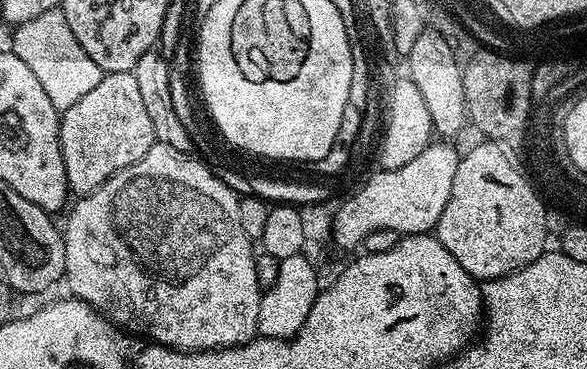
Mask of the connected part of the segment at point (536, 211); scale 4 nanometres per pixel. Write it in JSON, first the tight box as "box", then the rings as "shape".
{"box":[434,143,548,282],"shape":[[[479,143],[460,157],[458,170],[454,170],[454,186],[450,186],[450,198],[434,235],[473,280],[487,282],[524,268],[546,251],[548,212],[533,181],[512,165],[511,155],[501,145]]]}

